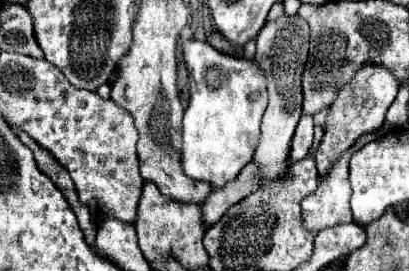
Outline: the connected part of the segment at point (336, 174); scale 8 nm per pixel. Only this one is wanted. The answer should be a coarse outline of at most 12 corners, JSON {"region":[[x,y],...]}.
{"region":[[378,131],[360,137],[303,199],[303,225],[351,223],[349,159]]}

